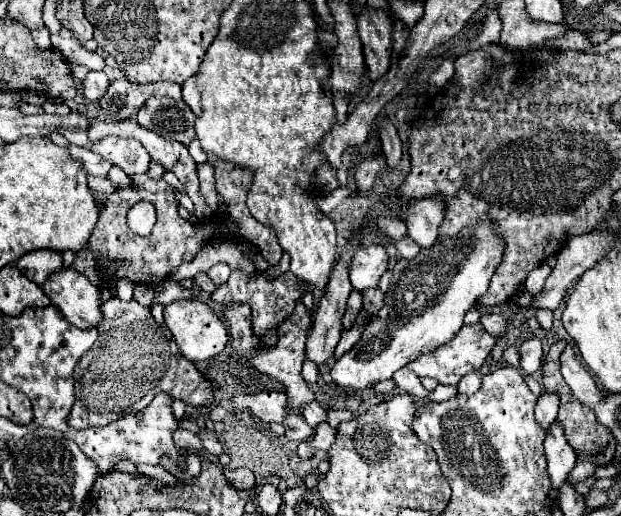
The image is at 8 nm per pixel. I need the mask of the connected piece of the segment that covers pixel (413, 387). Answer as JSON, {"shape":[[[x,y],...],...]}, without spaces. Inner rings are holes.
{"shape":[[[401,367],[401,369],[393,375],[393,381],[399,385],[401,391],[405,391],[405,393],[409,393],[409,395],[427,397],[427,389],[423,389],[421,379],[419,379],[409,367]]]}

